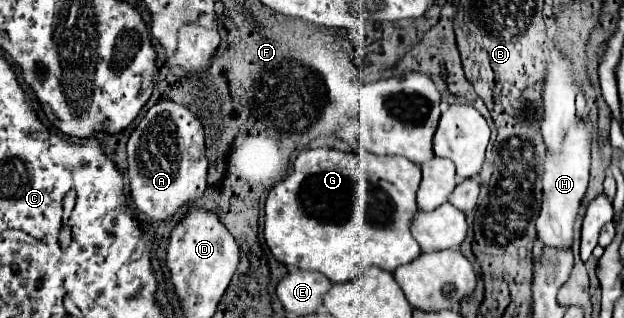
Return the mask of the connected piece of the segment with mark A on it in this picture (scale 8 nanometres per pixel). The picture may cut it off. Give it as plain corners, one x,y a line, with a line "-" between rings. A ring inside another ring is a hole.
160,99
156,105
152,105
146,111
146,115
136,125
128,141
128,179
130,179
130,195
136,207
152,219
168,219
182,205
194,203
204,193
206,169
208,169
208,159
204,145
204,127
200,119
186,105
176,103
172,99

